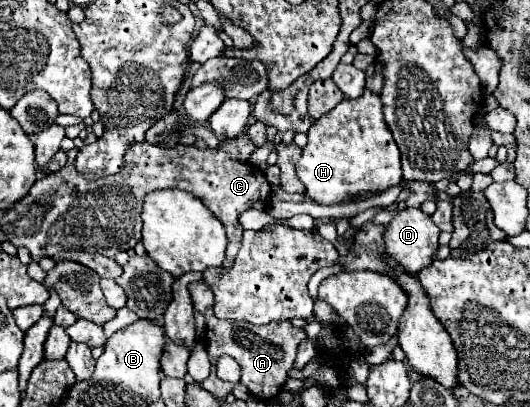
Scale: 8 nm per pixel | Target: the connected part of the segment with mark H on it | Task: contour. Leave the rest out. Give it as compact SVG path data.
M364 89L362 97L354 101L342 99L334 109L316 119L296 167L306 193L320 205L336 205L360 191L386 191L398 185L402 181L400 153L382 117L380 95Z

